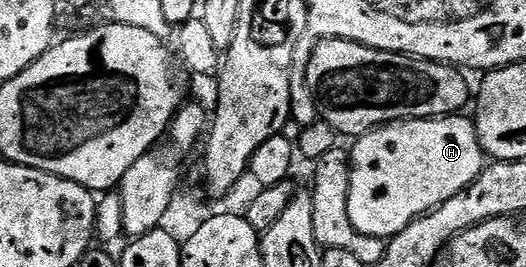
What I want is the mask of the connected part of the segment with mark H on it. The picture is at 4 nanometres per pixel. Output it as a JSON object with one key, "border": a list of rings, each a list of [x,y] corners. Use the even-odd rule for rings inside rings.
{"border":[[[435,115],[430,119],[415,119],[410,123],[388,123],[379,126],[377,131],[363,134],[361,139],[354,142],[353,172],[349,183],[349,219],[353,219],[353,227],[357,227],[357,231],[380,239],[395,237],[402,229],[409,227],[409,223],[414,217],[420,217],[422,213],[436,209],[438,205],[445,203],[445,199],[457,195],[457,191],[461,191],[469,183],[473,183],[473,179],[477,179],[477,175],[482,171],[485,164],[485,154],[483,148],[479,146],[479,137],[475,134],[474,120],[470,116],[459,116],[463,115]]]}

